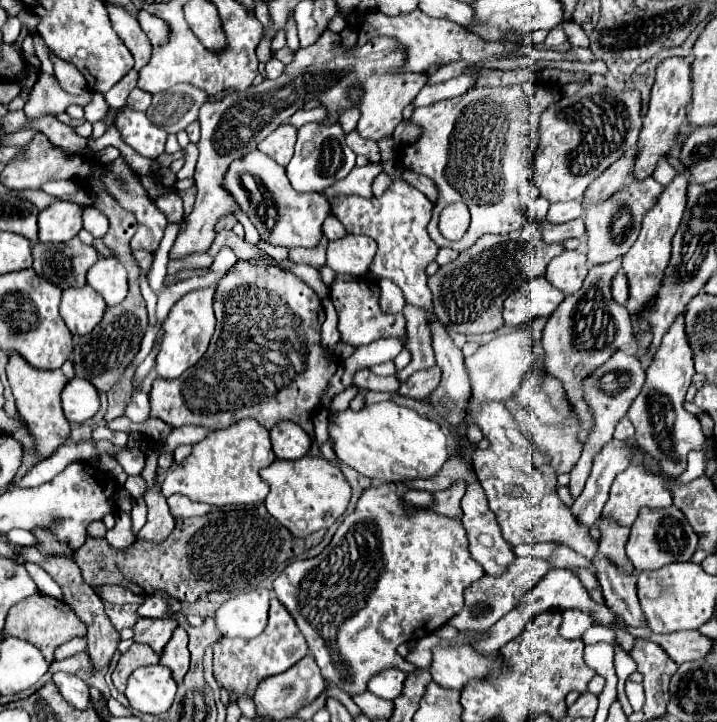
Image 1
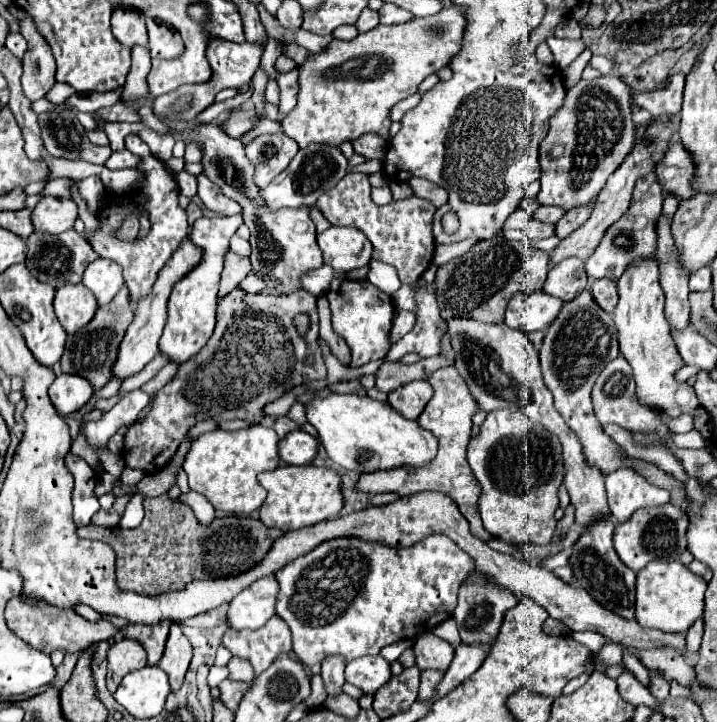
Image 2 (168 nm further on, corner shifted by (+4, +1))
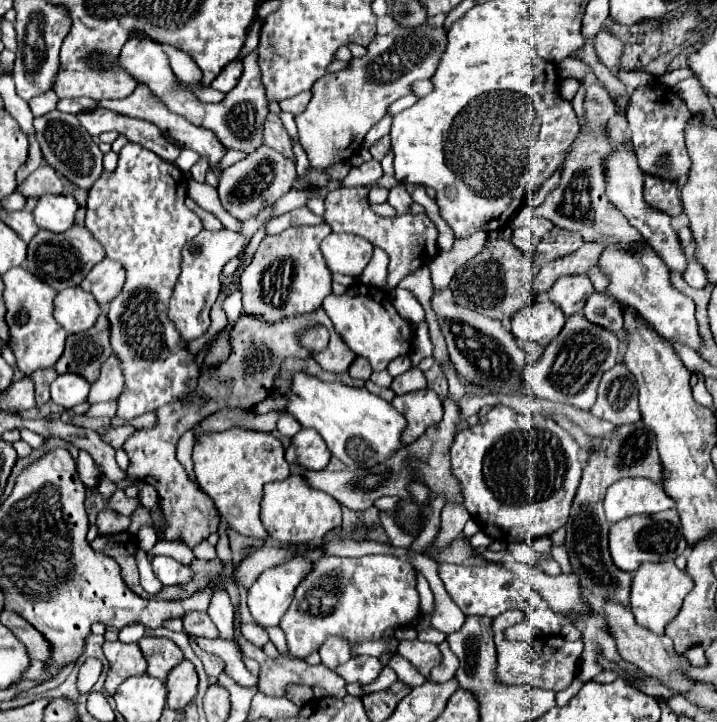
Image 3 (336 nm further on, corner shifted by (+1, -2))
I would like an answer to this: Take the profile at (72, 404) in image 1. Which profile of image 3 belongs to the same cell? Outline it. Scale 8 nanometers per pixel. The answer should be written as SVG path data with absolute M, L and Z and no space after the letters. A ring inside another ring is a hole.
M72 372L60 374L52 382L52 386L50 386L52 402L56 402L58 406L62 406L66 410L72 408L72 406L78 406L78 404L86 402L88 392L90 392L90 384L82 376L76 376Z

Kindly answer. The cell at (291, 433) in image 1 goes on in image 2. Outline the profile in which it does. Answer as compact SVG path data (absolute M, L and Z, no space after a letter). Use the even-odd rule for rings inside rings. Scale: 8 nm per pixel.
M295 429L279 441L279 455L285 465L311 465L319 451L319 439Z

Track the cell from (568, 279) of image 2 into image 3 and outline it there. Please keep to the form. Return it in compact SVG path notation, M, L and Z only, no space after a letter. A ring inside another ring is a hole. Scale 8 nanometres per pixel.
M586 274L580 276L562 276L556 284L548 290L548 298L566 314L574 314L584 308L584 302L594 292L592 282Z

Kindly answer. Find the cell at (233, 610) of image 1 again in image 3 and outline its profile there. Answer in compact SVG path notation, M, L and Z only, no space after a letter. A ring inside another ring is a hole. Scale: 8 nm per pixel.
M296 556L290 562L264 570L248 588L248 608L260 626L278 626L286 614L296 586L308 574L312 562Z

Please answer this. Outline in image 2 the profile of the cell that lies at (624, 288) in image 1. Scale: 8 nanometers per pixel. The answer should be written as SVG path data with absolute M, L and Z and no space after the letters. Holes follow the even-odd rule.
M593 281L591 287L589 287L595 303L607 311L607 313L613 313L615 305L617 305L617 285L613 285L613 281Z

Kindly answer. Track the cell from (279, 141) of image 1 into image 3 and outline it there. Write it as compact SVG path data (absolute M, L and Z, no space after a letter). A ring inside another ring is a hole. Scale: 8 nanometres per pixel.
M262 144L258 152L248 154L244 160L236 162L234 166L226 168L220 176L218 194L222 206L234 216L234 218L250 218L254 216L264 204L276 202L280 196L284 196L296 178L296 162L286 158L284 154L272 150L270 146Z

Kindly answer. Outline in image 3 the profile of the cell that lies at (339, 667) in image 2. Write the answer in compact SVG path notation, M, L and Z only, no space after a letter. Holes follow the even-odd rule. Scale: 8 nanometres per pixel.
M330 636L330 638L322 644L322 648L318 650L318 654L320 654L320 658L322 658L322 664L324 664L326 668L330 668L330 670L336 670L336 666L346 664L346 662L352 658L348 642L342 640L342 638L338 638L338 636Z

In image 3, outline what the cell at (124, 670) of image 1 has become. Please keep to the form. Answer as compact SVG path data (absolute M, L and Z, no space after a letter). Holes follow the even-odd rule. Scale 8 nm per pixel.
M120 640L116 642L104 642L104 656L110 662L110 672L106 678L106 690L108 694L114 694L116 688L130 676L146 674L146 660L138 648L138 644L124 644Z

